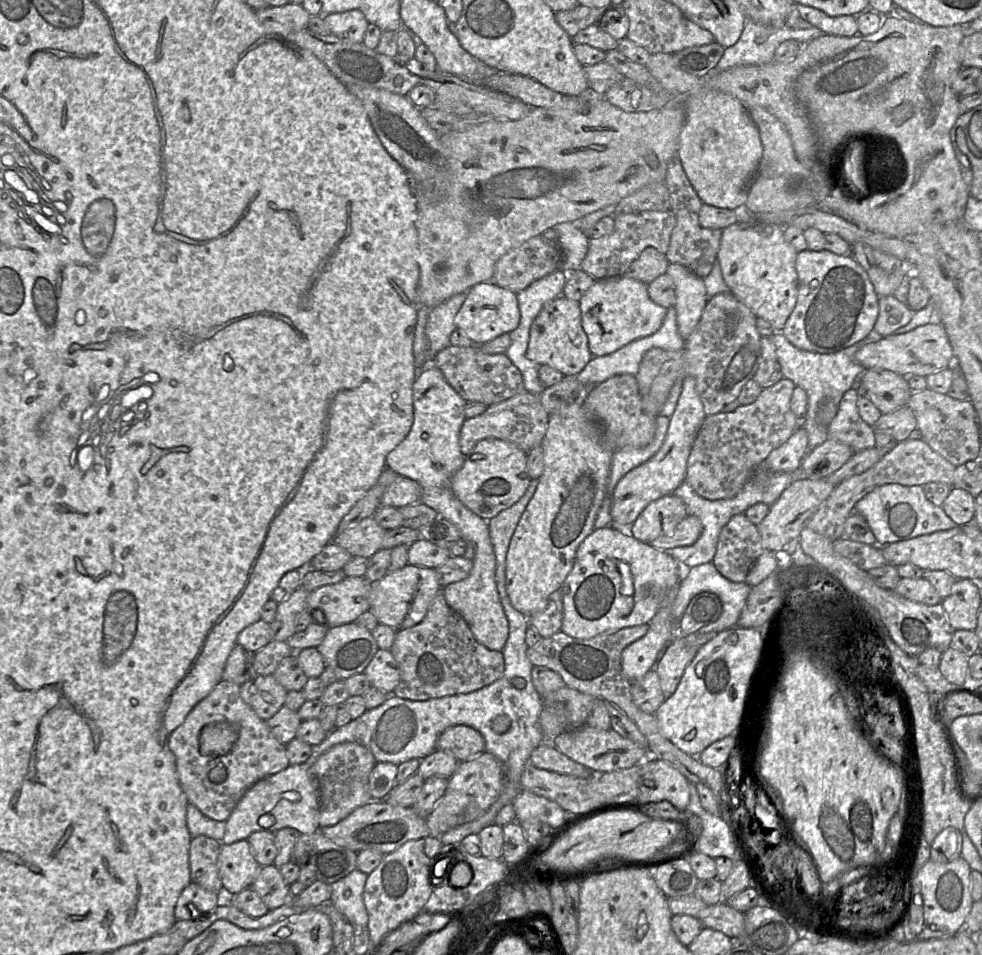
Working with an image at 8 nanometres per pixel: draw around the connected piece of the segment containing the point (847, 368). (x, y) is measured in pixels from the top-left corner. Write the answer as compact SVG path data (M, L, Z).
M872 330L864 340L835 353L818 353L799 349L790 343L781 331L776 331L769 337L776 348L783 378L790 379L796 386L803 388L807 393L808 407L803 427L808 434L808 451L811 451L828 439L828 427L816 421L819 402L825 397L831 397L836 403L840 403L844 393L852 388L854 380L860 378L865 370L856 362L856 352L865 344L878 341L883 337Z

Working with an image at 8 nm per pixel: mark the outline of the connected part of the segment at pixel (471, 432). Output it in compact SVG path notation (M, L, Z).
M524 391L500 403L488 406L478 416L466 418L459 435L461 453L464 456L469 455L480 440L488 438L511 442L528 453L533 448L542 445L548 422L549 414L543 408L539 396Z

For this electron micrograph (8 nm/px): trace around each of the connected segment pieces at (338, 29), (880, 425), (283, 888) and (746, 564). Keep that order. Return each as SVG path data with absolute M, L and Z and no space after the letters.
M358 9L322 16L331 34L351 43L363 43L369 22Z
M903 406L891 413L882 414L873 428L891 435L899 442L916 435L917 421L912 410Z
M274 864L259 869L251 888L260 896L269 910L278 908L289 901L290 890Z
M740 513L721 529L712 563L726 579L745 582L749 570L763 551L757 525Z

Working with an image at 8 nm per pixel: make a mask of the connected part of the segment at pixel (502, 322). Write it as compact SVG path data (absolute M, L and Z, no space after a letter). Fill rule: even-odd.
M492 281L478 283L467 291L467 297L455 316L456 329L461 329L475 345L483 345L496 337L511 333L520 321L517 294Z

